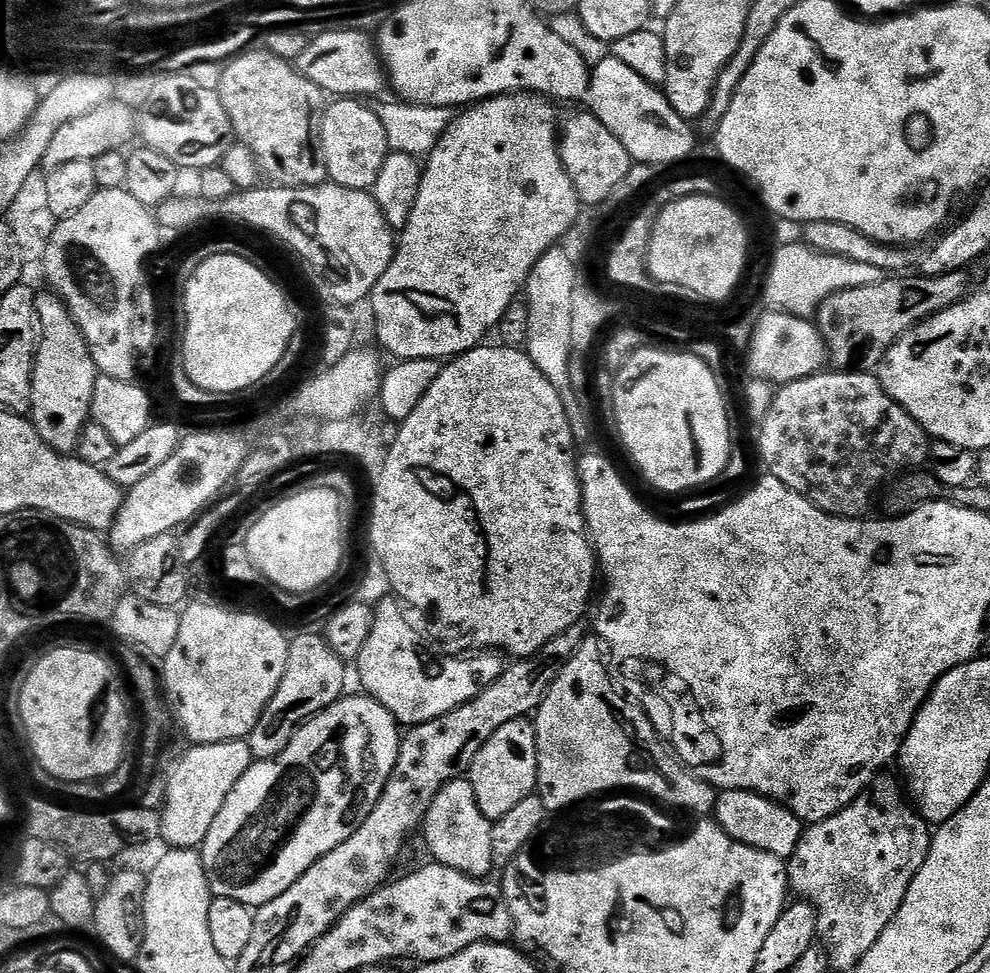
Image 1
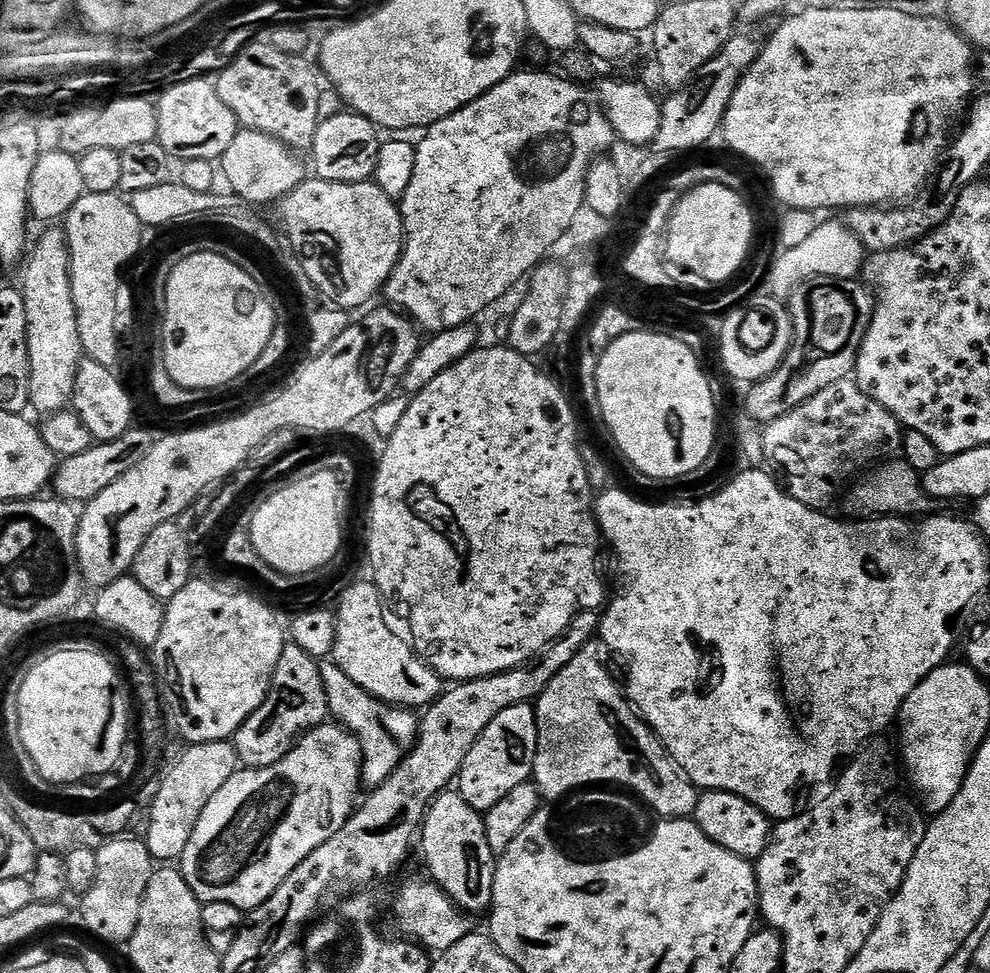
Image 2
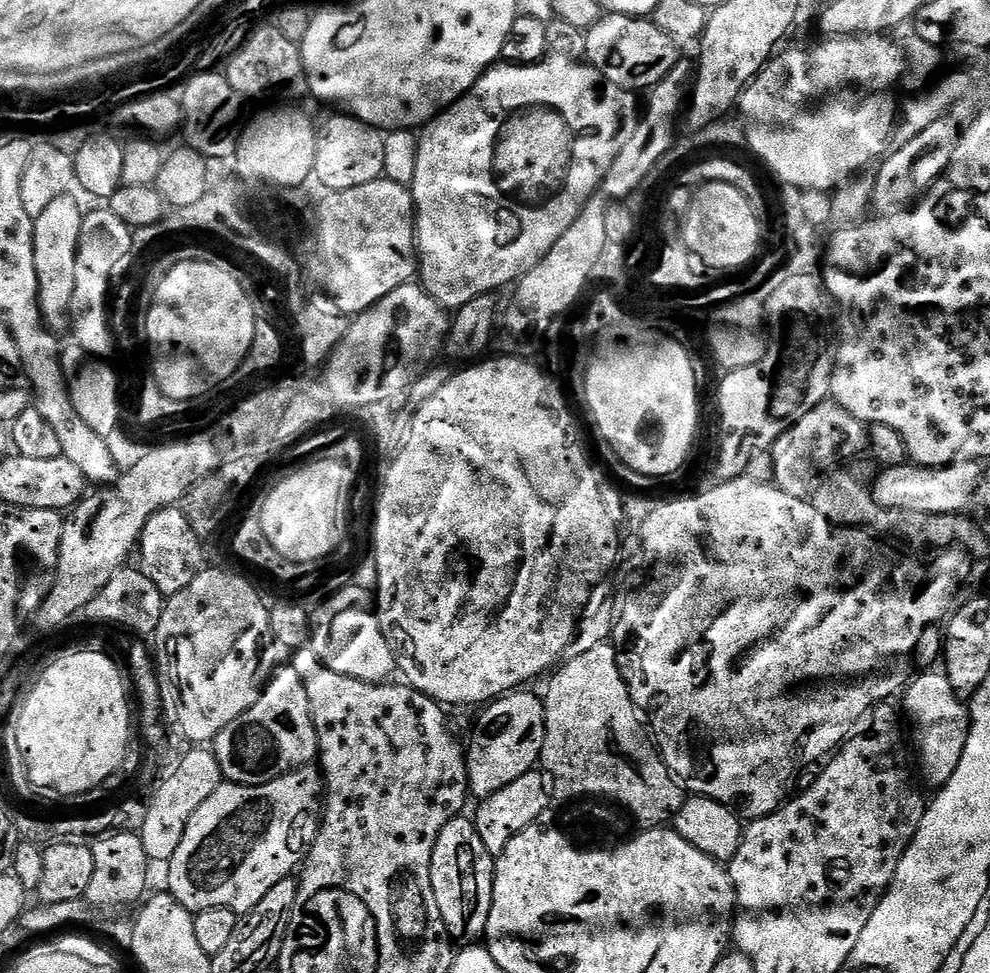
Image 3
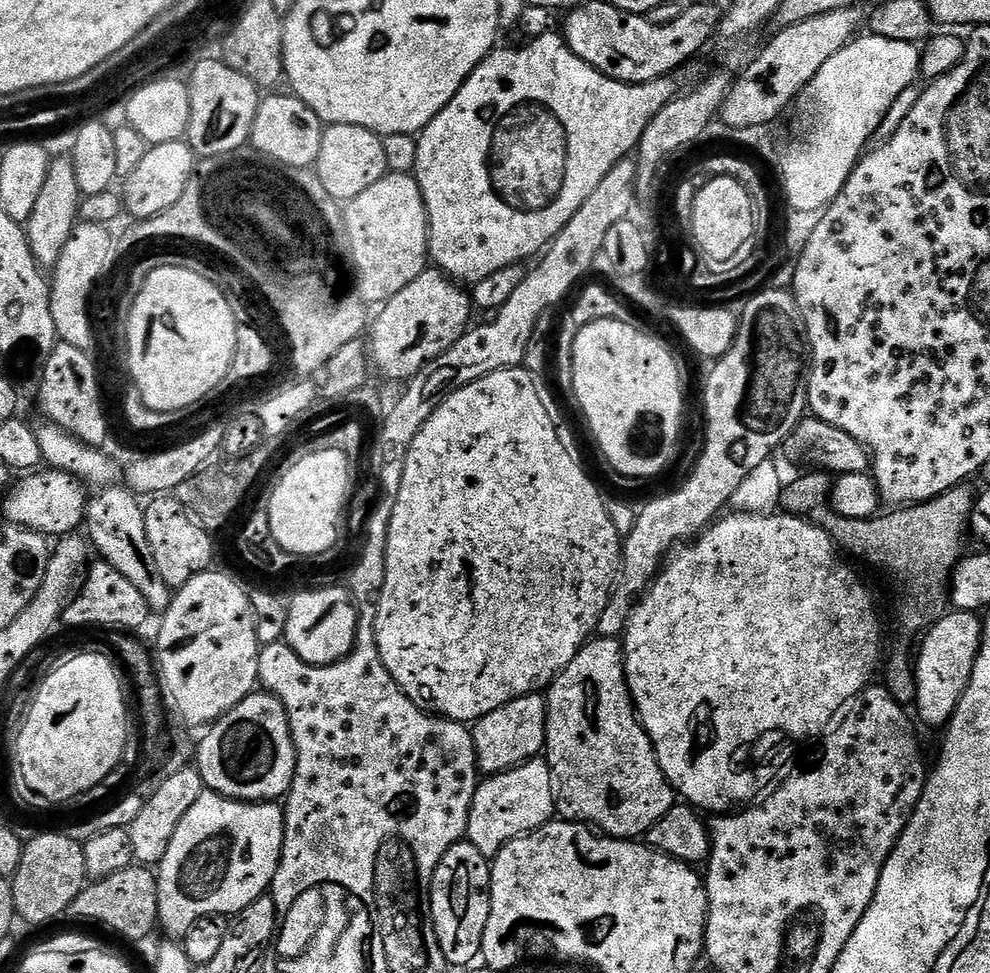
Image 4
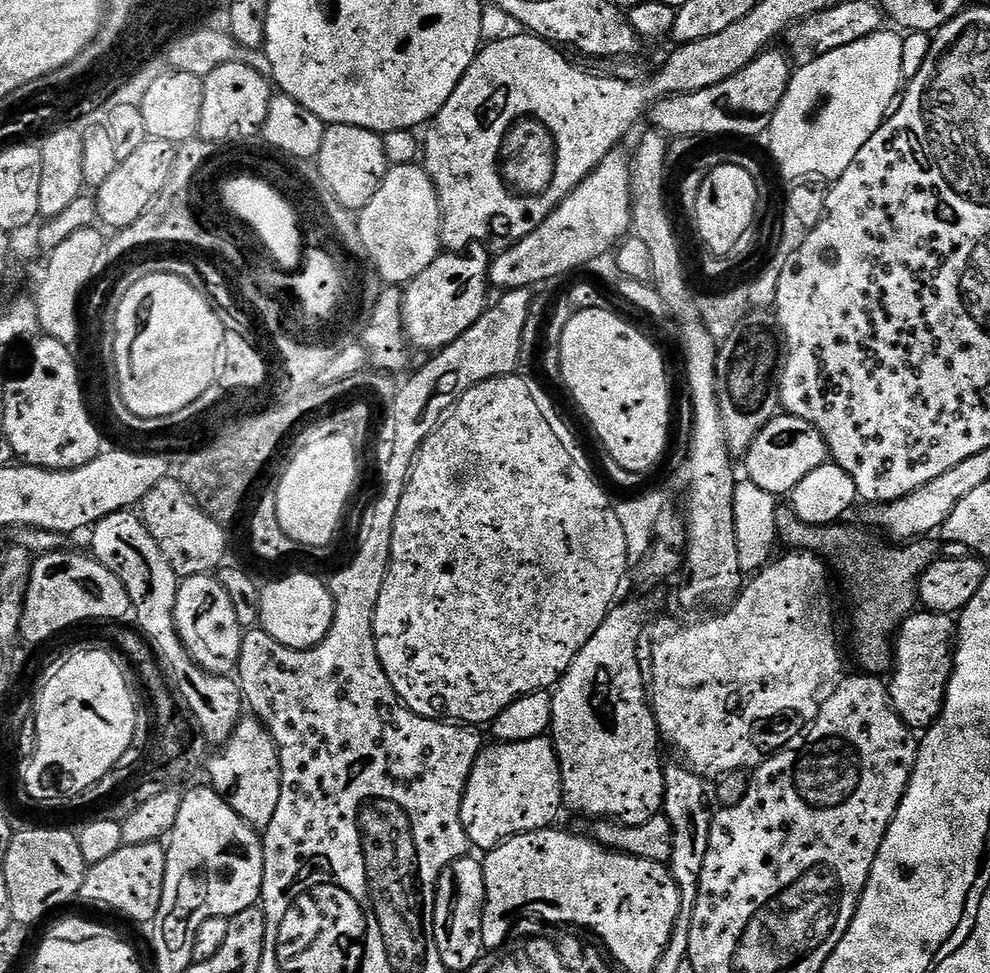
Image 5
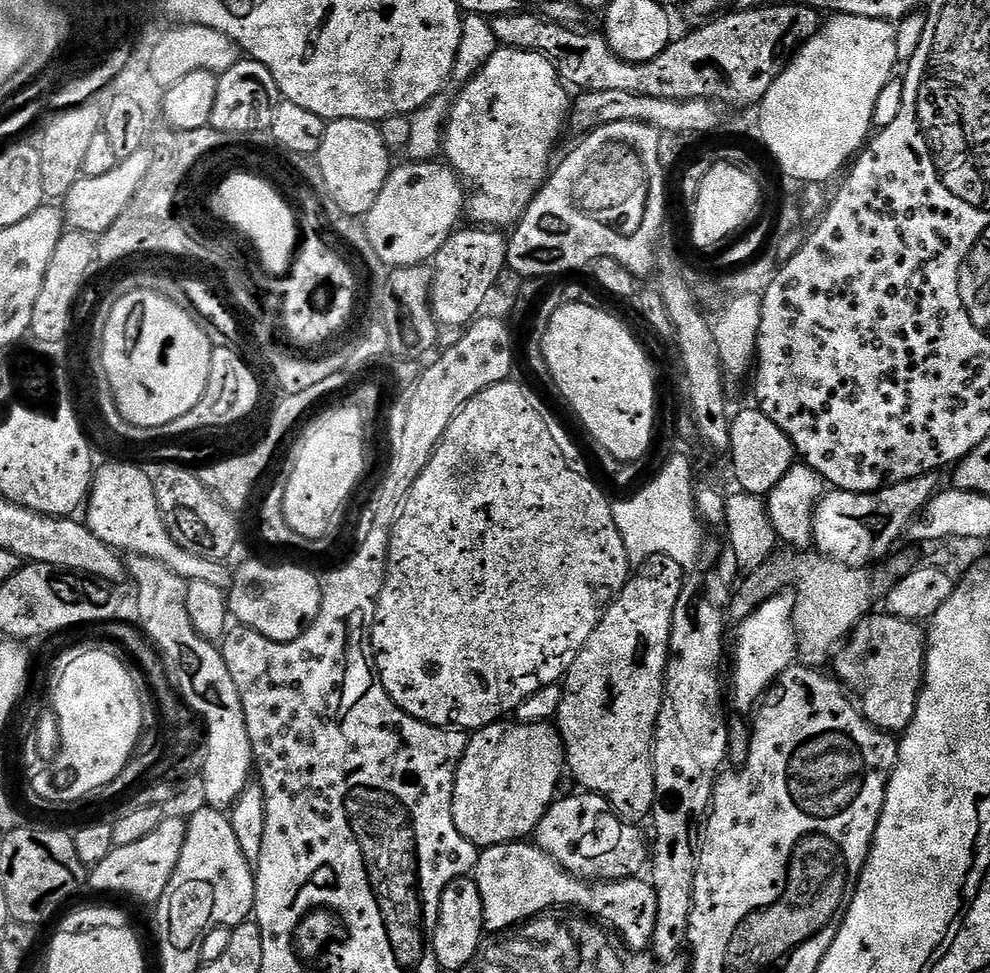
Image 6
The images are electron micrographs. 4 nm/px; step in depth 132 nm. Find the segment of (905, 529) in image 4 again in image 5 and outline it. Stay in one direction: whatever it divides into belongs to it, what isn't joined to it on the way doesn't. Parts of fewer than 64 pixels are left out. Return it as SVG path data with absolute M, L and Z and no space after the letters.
M780 506L776 510L776 531L781 545L789 544L792 550L814 552L830 565L833 573L840 572L844 584L848 587L848 596L852 599L852 616L856 619L856 640L864 649L860 652L860 664L870 676L887 677L894 667L894 641L904 619L913 615L920 604L920 579L926 569L938 558L938 552L928 538L917 538L911 542L889 543L883 535L867 527L855 528L852 524L837 522L834 524L811 524L802 522L791 506Z

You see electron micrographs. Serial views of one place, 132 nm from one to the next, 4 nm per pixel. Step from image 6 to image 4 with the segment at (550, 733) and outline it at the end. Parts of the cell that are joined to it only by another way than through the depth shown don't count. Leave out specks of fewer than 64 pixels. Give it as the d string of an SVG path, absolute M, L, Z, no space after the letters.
M533 758L516 768L485 775L477 783L470 806L466 840L483 856L494 858L515 836L540 828L553 819L555 812L556 789L552 767L548 765L547 759Z

